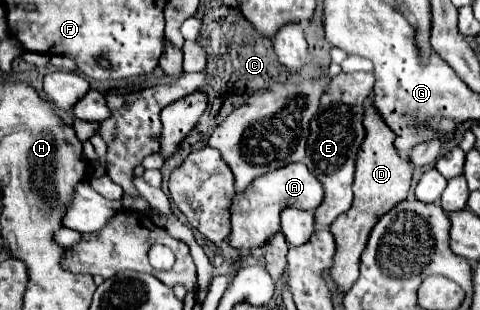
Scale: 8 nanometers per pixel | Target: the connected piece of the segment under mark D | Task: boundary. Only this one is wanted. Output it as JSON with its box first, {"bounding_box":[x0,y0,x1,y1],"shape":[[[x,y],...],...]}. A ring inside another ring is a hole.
{"bounding_box":[329,104,413,294],"shape":[[[369,104],[365,108],[365,130],[367,136],[359,148],[357,156],[357,170],[355,170],[355,182],[353,182],[353,204],[349,212],[341,214],[331,224],[331,234],[335,238],[335,256],[333,266],[329,270],[333,282],[337,284],[337,290],[341,294],[347,294],[353,286],[353,282],[359,276],[359,258],[365,250],[365,244],[369,240],[369,232],[379,222],[383,214],[387,214],[393,206],[397,206],[401,200],[405,200],[411,184],[413,166],[409,164],[409,158],[399,154],[393,146],[395,134],[393,130],[379,118],[377,110]]]}

